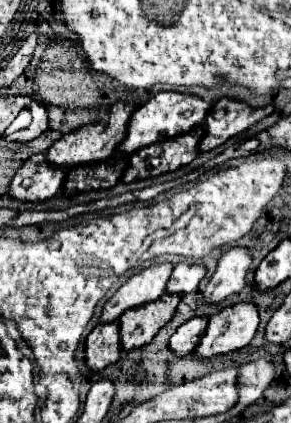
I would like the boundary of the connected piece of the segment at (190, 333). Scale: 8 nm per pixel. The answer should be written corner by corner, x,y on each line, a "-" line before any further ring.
193,317
189,319
187,323
183,323
169,339
169,349
183,357
187,353
191,353
197,345
197,341
203,337
205,333
205,327
207,327
207,317

